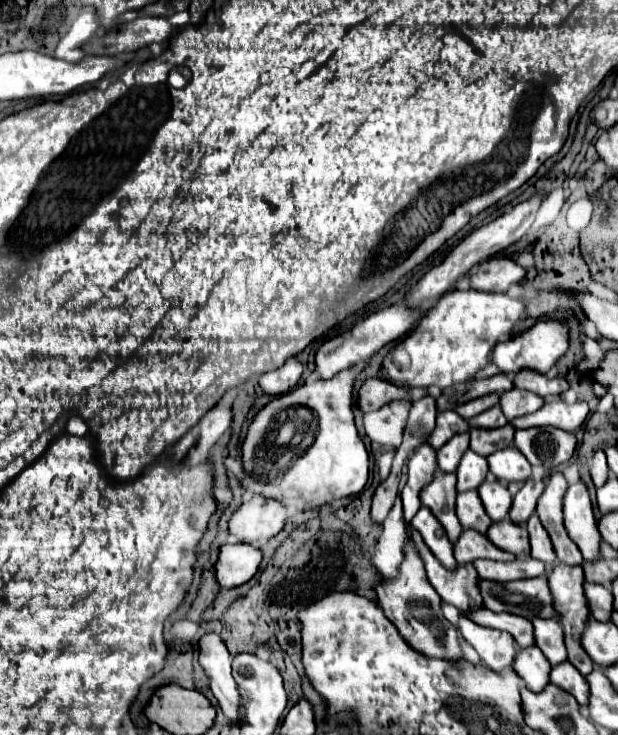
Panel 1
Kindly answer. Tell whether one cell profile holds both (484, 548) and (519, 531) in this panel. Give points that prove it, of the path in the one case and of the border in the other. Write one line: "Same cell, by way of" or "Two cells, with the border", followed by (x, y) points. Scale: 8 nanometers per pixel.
Two cells, with the border (486, 534), (487, 538), (490, 538), (491, 542), (495, 543), (495, 546), (508, 550), (518, 557)

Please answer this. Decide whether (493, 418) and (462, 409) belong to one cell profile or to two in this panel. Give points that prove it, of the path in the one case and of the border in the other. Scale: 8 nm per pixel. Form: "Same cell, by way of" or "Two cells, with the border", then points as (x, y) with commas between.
Two cells, with the border (468, 421), (499, 403)

